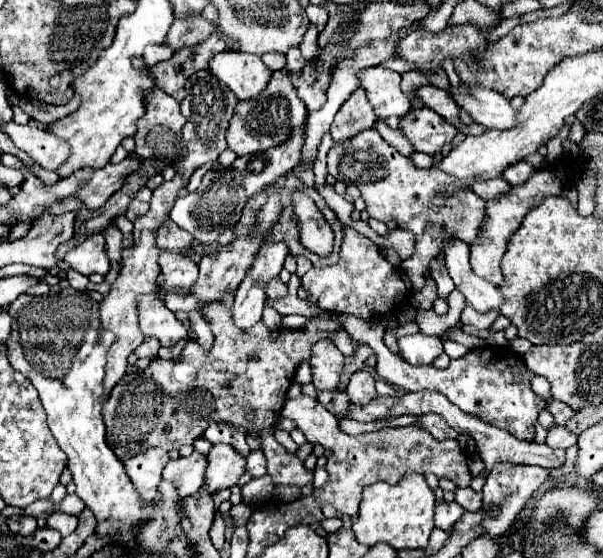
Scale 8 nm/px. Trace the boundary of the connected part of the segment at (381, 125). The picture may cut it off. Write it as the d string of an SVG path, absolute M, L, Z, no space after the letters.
M379 119L379 123L377 123L377 127L375 127L379 133L381 133L381 137L389 143L389 145L393 145L395 149L399 149L403 155L411 155L413 153L413 147L411 147L411 143L403 137L403 133L397 129L389 129L387 125L385 125L385 121L381 121Z

